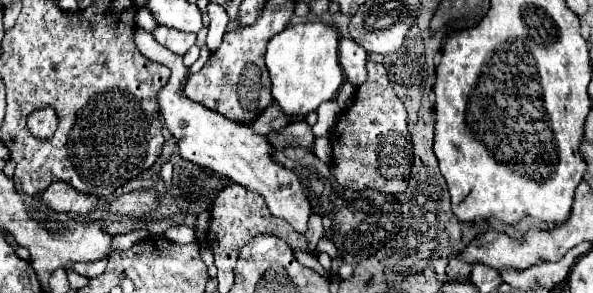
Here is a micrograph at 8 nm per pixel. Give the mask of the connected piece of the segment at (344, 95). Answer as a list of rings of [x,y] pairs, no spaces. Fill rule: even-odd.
[[[346,81],[346,83],[340,87],[340,91],[338,91],[338,105],[340,105],[340,109],[346,109],[346,107],[350,105],[352,97],[354,97],[354,85],[350,85],[350,83]]]

